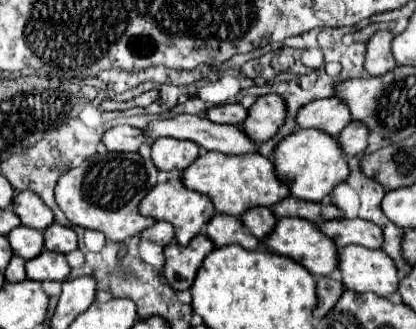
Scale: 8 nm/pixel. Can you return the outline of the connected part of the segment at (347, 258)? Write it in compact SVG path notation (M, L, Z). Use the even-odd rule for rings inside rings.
M348 245L340 249L338 269L346 289L356 293L376 293L388 297L398 291L400 275L396 263L382 249L364 249Z

